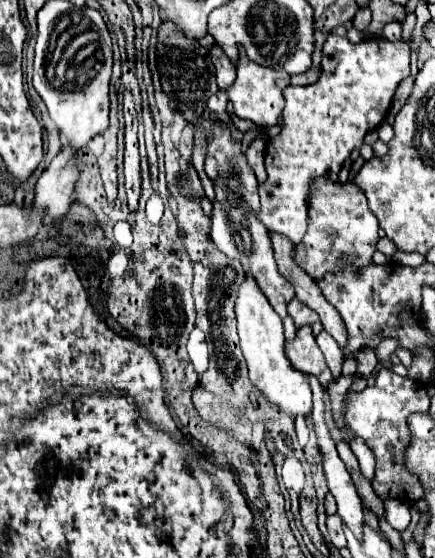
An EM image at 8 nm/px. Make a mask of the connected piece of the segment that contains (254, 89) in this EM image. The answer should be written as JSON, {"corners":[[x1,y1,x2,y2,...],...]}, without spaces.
{"corners":[[240,49,240,57,236,61,236,71,238,71,238,77,228,87,228,99,234,105,234,113,240,119,246,119,246,121,256,123,258,127,262,127,262,125,268,125,268,127,276,125,278,123,278,117,280,117,280,113,284,109,282,91,290,85,290,75,286,71,262,67,262,65,250,61,244,55,244,49]]}

